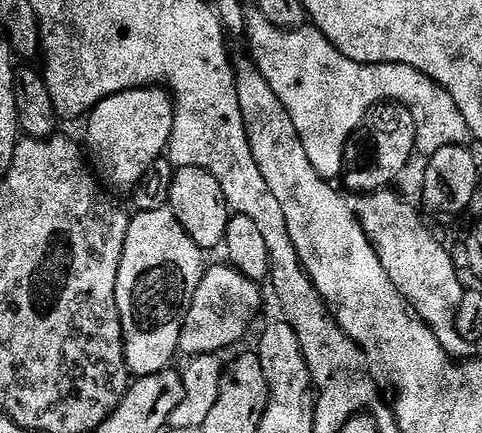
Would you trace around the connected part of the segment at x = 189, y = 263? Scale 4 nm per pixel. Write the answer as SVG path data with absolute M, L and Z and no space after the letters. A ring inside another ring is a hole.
M171 207L162 208L161 210L149 210L148 212L135 212L130 217L127 225L127 237L125 238L125 250L121 254L121 266L117 274L117 290L115 297L117 298L117 310L121 318L121 326L123 327L123 353L127 359L127 370L132 377L138 378L148 376L149 374L157 374L163 372L166 368L172 367L171 359L177 356L179 352L179 339L181 338L181 330L183 329L183 318L185 309L190 301L191 295L197 290L197 286L201 282L205 271L205 263L203 264L204 249L197 246L197 242L193 242L193 238L189 238L189 234L185 234L185 230L181 226L181 222L177 222L177 218L173 214Z

